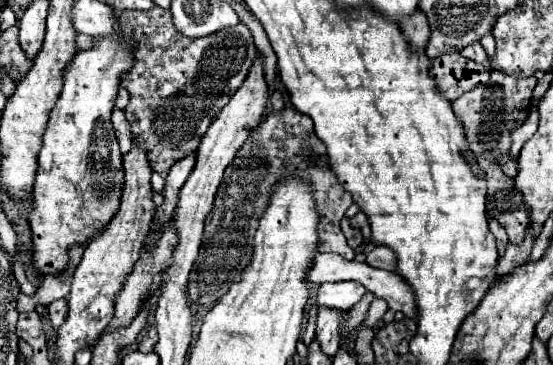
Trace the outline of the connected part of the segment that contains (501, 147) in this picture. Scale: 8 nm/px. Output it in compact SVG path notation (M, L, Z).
M491 71L489 85L481 85L473 89L471 93L465 93L453 101L453 111L465 129L469 149L477 157L479 167L485 171L487 197L493 197L497 191L511 191L515 185L515 181L501 171L501 165L497 163L497 159L509 153L511 133L519 125L523 125L523 121L527 119L535 83L537 83L535 77L517 79L517 77L507 77L505 73L499 73L499 71Z

